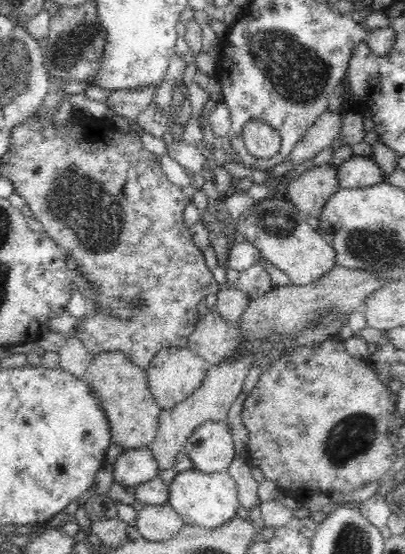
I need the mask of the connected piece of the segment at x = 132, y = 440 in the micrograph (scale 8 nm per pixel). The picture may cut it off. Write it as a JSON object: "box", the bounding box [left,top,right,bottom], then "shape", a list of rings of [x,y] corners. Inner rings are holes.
{"box":[84,351,162,449],"shape":[[[107,351],[93,356],[84,379],[107,412],[113,444],[138,449],[147,447],[154,440],[162,410],[148,387],[146,369],[135,366],[122,352]]]}

